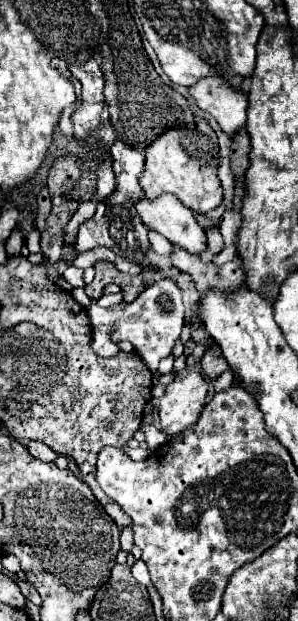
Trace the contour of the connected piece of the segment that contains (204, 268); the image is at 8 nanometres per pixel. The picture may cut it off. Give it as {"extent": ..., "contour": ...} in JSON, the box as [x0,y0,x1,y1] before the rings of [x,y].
{"extent":[172,248,246,294],"contour":[[[174,248],[174,256],[172,256],[172,264],[180,270],[186,272],[194,278],[196,282],[196,290],[202,294],[210,290],[224,290],[224,292],[234,292],[240,288],[246,278],[244,269],[241,266],[240,260],[234,260],[224,264],[224,266],[214,266],[214,264],[204,264],[200,260],[200,256],[192,256],[182,248]]]}

